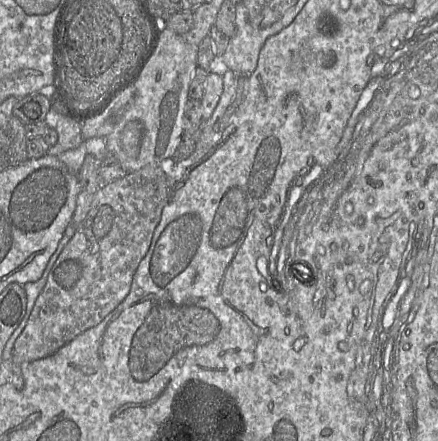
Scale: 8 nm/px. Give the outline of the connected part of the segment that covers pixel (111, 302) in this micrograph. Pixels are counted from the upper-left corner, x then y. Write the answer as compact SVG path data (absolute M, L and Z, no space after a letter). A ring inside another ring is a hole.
M159 165L145 166L100 186L88 214L78 225L75 234L49 272L47 282L35 301L28 322L14 344L12 362L16 366L54 354L76 336L99 324L127 297L133 276L149 250L155 228L170 196L170 184Z

